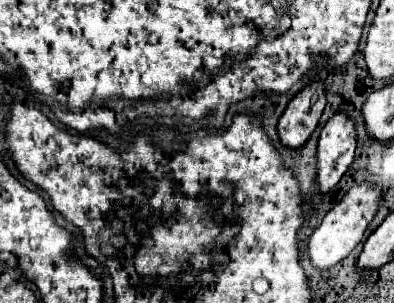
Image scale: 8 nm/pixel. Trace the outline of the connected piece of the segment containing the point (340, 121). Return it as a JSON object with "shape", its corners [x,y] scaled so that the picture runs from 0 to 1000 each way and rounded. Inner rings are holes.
{"shape":[[[878,370],[838,383],[807,462],[807,581],[817,634],[843,627],[888,554],[904,495],[898,396]]]}

